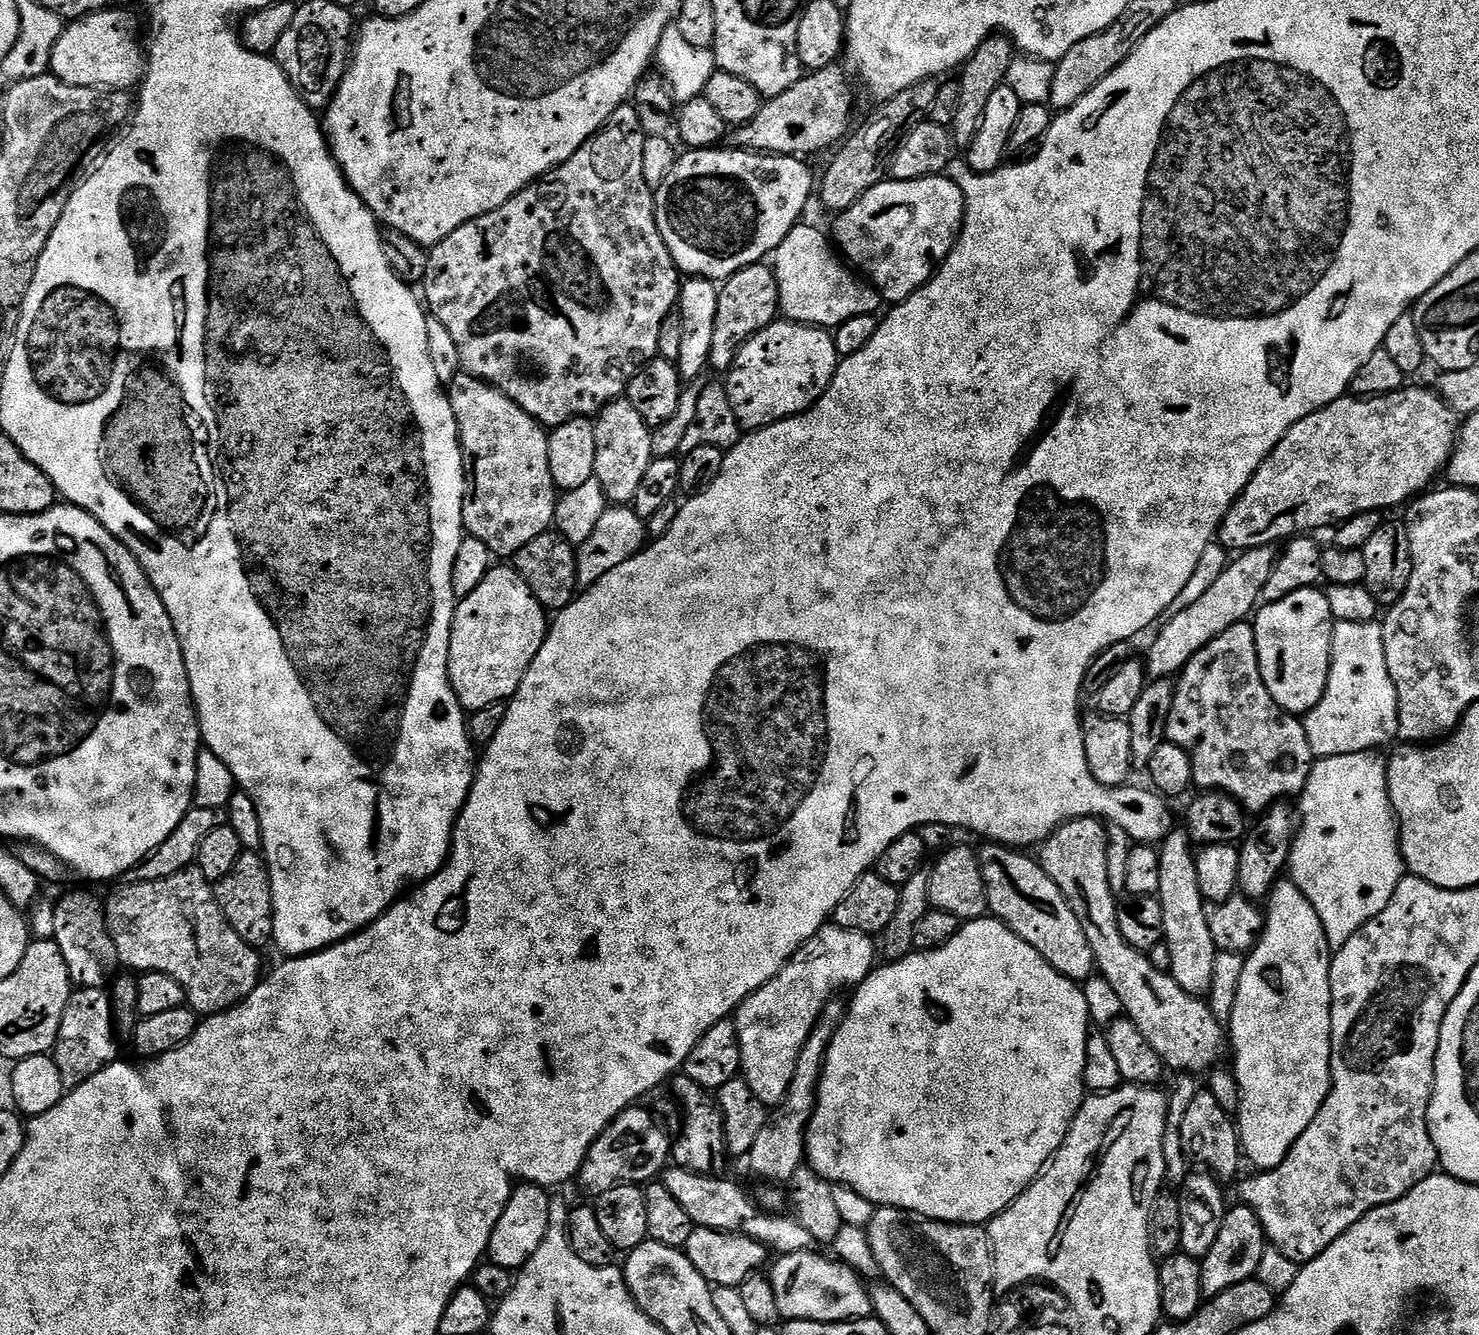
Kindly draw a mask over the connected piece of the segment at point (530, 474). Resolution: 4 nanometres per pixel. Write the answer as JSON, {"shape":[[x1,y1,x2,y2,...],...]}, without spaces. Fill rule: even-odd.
{"shape":[[457,374,446,391,464,449,465,533,486,542,493,557,515,557,526,542,549,531,556,518,558,489,550,474,548,432,522,406,477,376]]}

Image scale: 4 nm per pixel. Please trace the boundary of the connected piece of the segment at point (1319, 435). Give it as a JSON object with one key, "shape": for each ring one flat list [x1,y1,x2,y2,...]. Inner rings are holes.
{"shape":[[1405,386,1385,396,1370,396,1367,398,1345,394,1339,400,1330,402,1324,408,1319,408,1314,414,1302,418,1302,422,1294,425,1286,434,1286,438,1282,438,1282,442,1278,442,1278,446,1274,446,1274,450,1268,455,1266,462,1262,462,1262,466,1258,466,1258,470,1251,482,1246,486,1246,490,1242,490,1242,494,1230,506,1230,510,1224,516,1224,521,1220,524,1219,543,1229,550,1261,548,1267,544,1276,546,1289,538,1295,538,1301,534,1315,533,1315,528,1330,527,1329,529,1331,529,1333,526,1348,520,1351,516,1357,516,1363,512,1383,513,1384,508,1396,508,1399,504,1404,503,1404,505,1407,505,1421,494,1429,491,1433,487,1432,479,1439,472,1441,475,1447,469,1452,453,1456,451,1456,442,1462,429,1462,420,1458,413,1440,397,1439,392,1431,387,1428,388]]}

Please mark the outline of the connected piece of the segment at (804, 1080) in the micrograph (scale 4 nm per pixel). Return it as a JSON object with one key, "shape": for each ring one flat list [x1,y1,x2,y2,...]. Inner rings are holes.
{"shape":[[836,998,828,1001,816,1020,814,1030,810,1030,810,1038,806,1038,806,1046,802,1046,802,1054,798,1054,798,1062,794,1066,794,1078,790,1078,790,1090,786,1090,786,1098,782,1098,782,1102,771,1109,768,1122,762,1126,762,1131,758,1133,754,1146,748,1152,746,1163,752,1167,754,1175,761,1176,761,1181,788,1182,794,1172,805,1163,808,1146,808,1123,811,1122,816,1109,816,1095,824,1069,824,1059,830,1050,830,1042,834,1042,834,1034,840,1029,840,1022,844,1019,846,1011,845,1005,843,1003,840,1005,838,1001,839,999]]}

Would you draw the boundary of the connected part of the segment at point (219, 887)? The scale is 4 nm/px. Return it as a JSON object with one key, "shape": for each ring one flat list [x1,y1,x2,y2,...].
{"shape":[[252,850,244,851,238,858,238,862,234,862,234,870,230,870,226,878,218,881,214,891,226,922,234,926,234,934,238,934,242,942,257,950,264,950,267,944,269,947,273,943,274,898,268,865,264,863,263,855]]}

